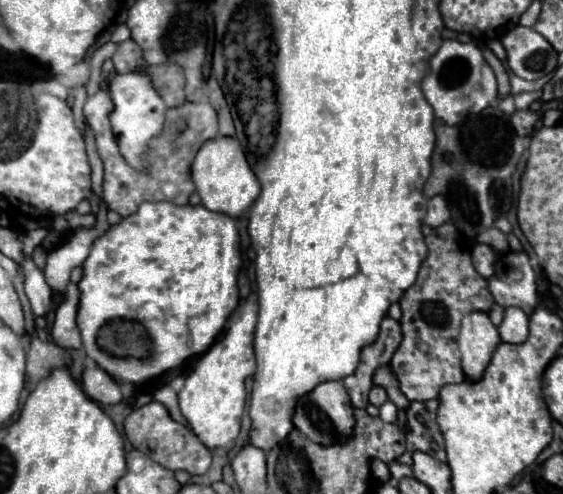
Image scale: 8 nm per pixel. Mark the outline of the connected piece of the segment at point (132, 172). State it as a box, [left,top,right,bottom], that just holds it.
[84,88,218,216]

